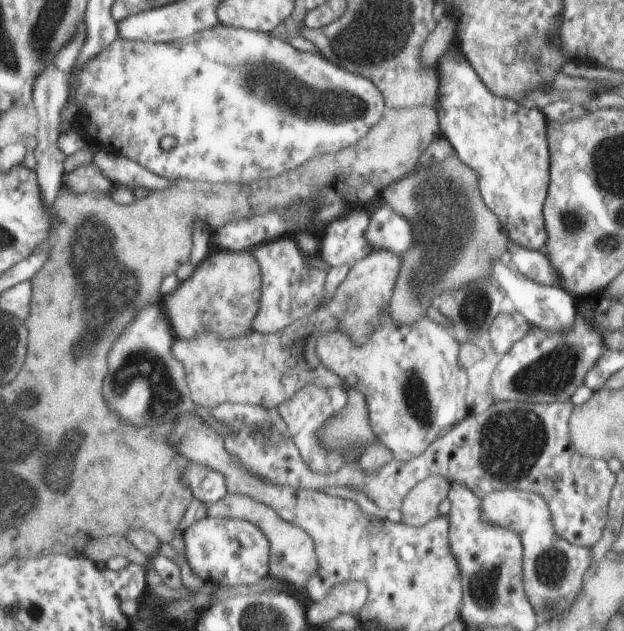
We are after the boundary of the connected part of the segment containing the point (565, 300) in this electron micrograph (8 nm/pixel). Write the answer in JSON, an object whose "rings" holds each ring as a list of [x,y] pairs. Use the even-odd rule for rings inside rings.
{"rings":[[[507,260],[492,261],[491,275],[494,282],[505,292],[510,308],[531,326],[545,331],[569,331],[573,327],[576,316],[575,297],[561,287],[537,283],[514,271]]]}

